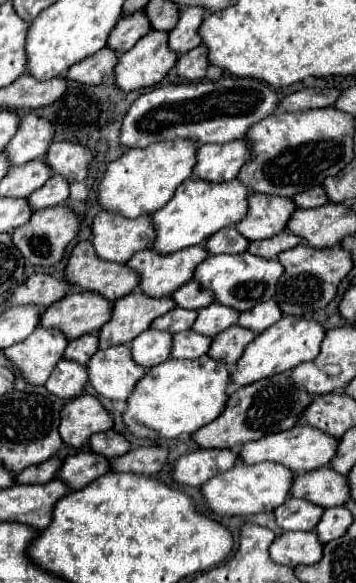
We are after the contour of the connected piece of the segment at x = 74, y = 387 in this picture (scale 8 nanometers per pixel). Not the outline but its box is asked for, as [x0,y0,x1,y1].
[46,358,88,400]

